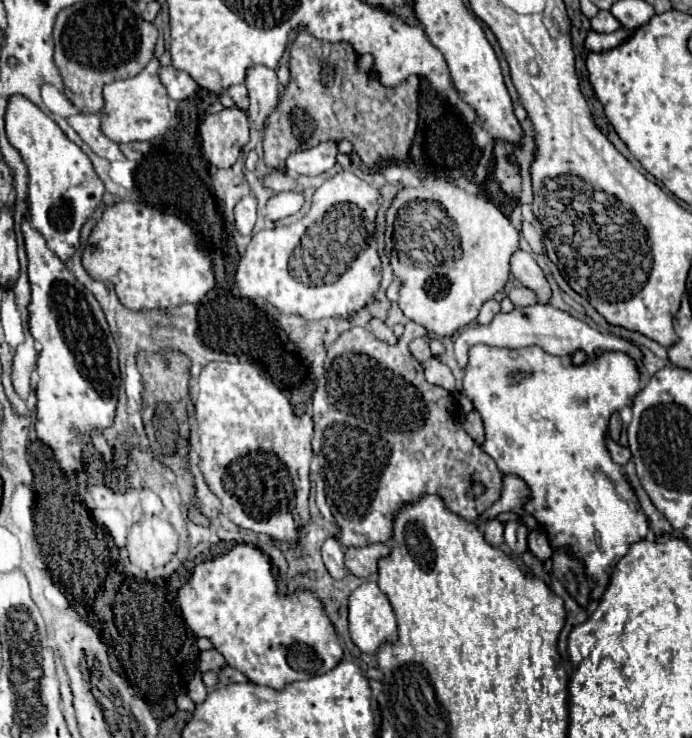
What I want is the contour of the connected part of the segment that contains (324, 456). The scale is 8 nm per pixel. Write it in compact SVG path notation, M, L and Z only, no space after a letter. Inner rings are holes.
M410 321L400 337L400 343L388 345L378 341L368 329L354 327L342 333L338 341L328 347L328 357L324 363L324 391L316 389L312 397L312 447L326 479L328 505L340 527L338 539L346 547L388 543L392 539L394 517L398 511L404 505L420 501L424 495L440 495L446 507L466 521L472 521L484 513L500 497L502 475L496 469L496 463L462 429L458 405L454 403L452 395L442 387L430 385L424 379L422 365L408 351L408 343L424 335L426 329ZM472 473L480 473L480 481L486 487L486 491L476 499L468 497Z

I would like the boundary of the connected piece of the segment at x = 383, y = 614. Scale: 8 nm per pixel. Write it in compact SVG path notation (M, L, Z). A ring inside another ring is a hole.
M376 581L362 583L352 595L350 595L350 635L356 647L362 653L376 655L378 649L386 643L396 643L398 641L398 627L396 627L396 615L390 607L388 597L380 591Z

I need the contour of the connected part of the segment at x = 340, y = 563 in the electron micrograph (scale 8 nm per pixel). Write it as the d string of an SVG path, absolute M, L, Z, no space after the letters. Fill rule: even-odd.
M328 537L322 545L322 559L324 559L324 565L326 569L330 571L330 575L334 579L342 579L346 577L348 569L344 565L344 551L342 551L342 545L338 543L338 539L332 539Z

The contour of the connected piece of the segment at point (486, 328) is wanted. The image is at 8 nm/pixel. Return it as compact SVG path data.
M532 305L532 307L516 307L512 313L498 313L490 325L476 325L476 327L466 327L458 333L458 339L454 341L454 351L456 351L456 361L460 369L464 369L468 363L468 349L474 343L494 343L494 347L530 347L538 345L550 355L572 355L574 351L582 349L588 355L594 353L594 349L606 349L606 351L624 351L636 361L642 359L642 353L628 341L614 337L610 333L600 333L586 325L584 321L554 309L552 305Z

